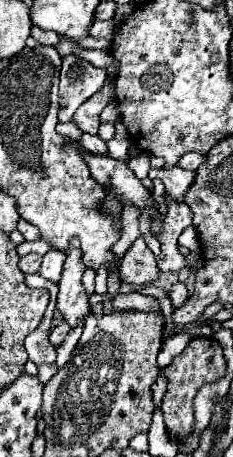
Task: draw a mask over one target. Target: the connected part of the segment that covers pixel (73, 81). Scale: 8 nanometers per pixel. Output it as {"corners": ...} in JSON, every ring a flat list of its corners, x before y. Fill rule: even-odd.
{"corners":[[77,55,63,57,59,85,59,121,71,121,77,107,83,105,93,93,97,93,105,79,105,69,97,69]]}

